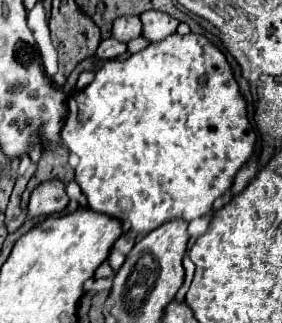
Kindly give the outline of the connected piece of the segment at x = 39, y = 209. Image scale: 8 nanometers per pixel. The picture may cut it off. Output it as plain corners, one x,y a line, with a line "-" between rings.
52,180
52,182
44,182
40,186
34,188
32,196
30,196
30,204
28,204
28,216
36,218
36,216
50,216
50,214
58,214
66,208
68,204
68,194
66,194
66,184
60,180

